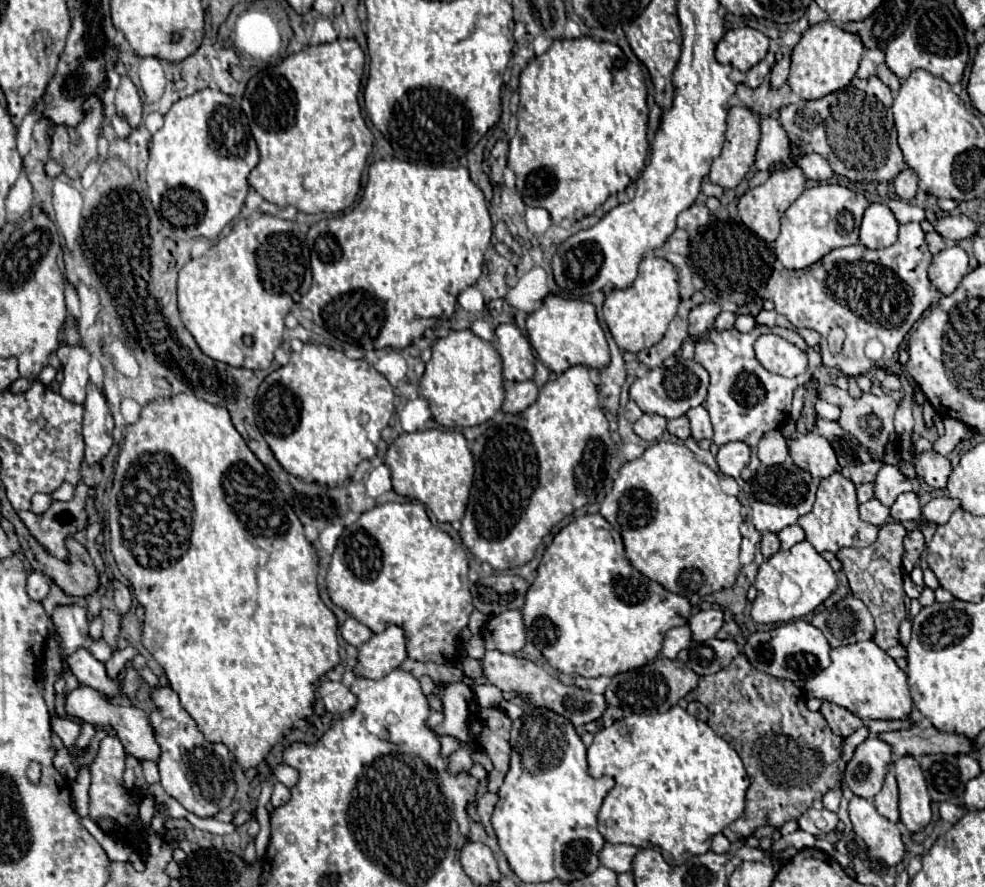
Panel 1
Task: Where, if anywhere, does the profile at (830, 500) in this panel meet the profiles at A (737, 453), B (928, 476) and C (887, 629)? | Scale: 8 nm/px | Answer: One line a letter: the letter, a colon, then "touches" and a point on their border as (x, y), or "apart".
A: apart
B: apart
C: touches (863, 546)

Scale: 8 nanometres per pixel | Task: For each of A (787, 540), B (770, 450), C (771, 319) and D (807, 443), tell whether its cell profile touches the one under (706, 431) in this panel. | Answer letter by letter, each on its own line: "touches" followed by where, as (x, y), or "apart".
A: apart
B: apart
C: apart
D: apart

